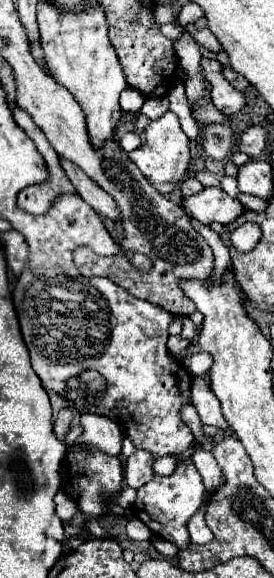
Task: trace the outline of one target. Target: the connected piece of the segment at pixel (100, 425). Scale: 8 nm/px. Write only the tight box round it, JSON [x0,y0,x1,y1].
[73,414,123,456]

